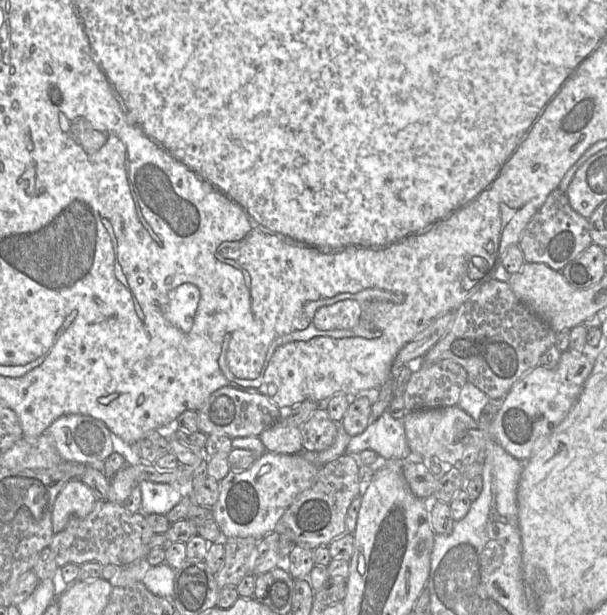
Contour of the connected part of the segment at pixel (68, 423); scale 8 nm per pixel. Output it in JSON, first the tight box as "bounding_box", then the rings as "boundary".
{"bounding_box":[44,415,113,465],"boundary":[[[64,415],[44,433],[50,435],[63,461],[87,465],[104,463],[113,453],[111,431],[100,420],[89,415]]]}

